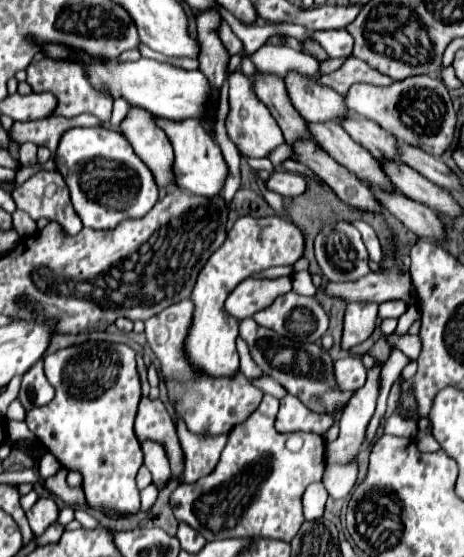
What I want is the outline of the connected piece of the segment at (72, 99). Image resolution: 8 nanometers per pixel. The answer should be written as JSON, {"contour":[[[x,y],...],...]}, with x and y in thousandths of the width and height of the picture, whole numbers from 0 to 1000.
{"contour":[[[106,104],[67,111],[58,118],[58,147],[67,151],[71,165],[114,165],[127,180],[127,190],[119,197],[119,205],[127,208],[170,208],[170,205],[200,205],[205,212],[218,212],[218,219],[235,219],[239,212],[239,194],[244,183],[239,176],[226,176],[222,169],[205,165],[192,154],[192,144],[183,140],[179,126],[166,115],[149,115],[149,111],[114,111]]]}

